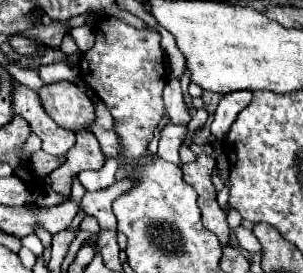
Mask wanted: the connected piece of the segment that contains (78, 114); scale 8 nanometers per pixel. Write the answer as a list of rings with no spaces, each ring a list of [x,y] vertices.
[[[69,81],[43,85],[39,91],[39,99],[47,115],[69,131],[89,129],[93,115],[93,103],[87,95]]]

